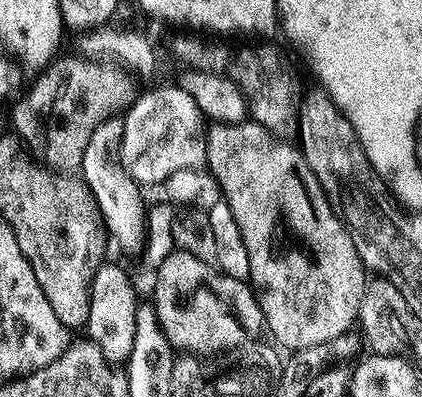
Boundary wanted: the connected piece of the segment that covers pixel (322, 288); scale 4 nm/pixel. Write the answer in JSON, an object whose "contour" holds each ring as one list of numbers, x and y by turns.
{"contour":[[252,119,235,125,213,123,205,135,205,160,209,172,221,185,223,200,231,207,231,215,235,215,235,224,243,235,251,259,249,281,261,302,268,332,273,332,272,340,282,350,296,351,325,345,354,328,365,294,367,270,307,159,296,144,289,144,293,143]]}

